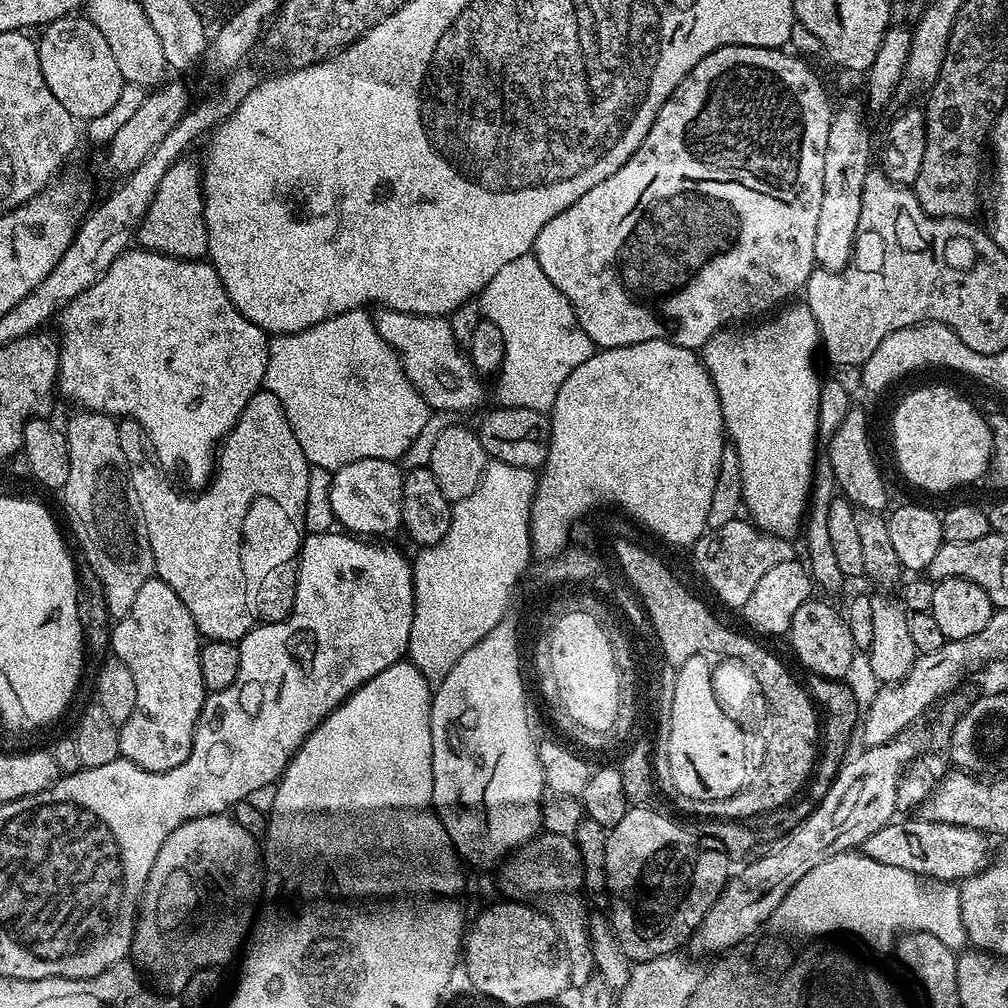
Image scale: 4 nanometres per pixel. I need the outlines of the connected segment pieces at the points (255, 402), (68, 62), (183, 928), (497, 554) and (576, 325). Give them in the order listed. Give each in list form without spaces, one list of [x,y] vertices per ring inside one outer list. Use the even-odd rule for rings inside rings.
[[[258,390],[252,395],[236,424],[219,445],[218,467],[208,487],[195,494],[185,494],[173,487],[169,477],[160,471],[155,459],[146,454],[146,437],[135,420],[124,418],[119,421],[118,438],[122,442],[122,454],[126,454],[128,481],[132,484],[134,498],[140,507],[140,517],[144,519],[146,534],[150,538],[150,550],[154,554],[156,567],[155,575],[162,582],[166,582],[166,586],[170,586],[170,590],[174,590],[178,598],[182,598],[182,606],[190,610],[190,618],[194,618],[201,637],[236,644],[254,627],[252,611],[250,606],[246,606],[246,578],[242,578],[240,557],[240,535],[249,515],[248,503],[255,496],[303,498],[310,487],[310,465],[306,454],[302,454],[302,446],[298,446],[290,430],[290,422],[286,422],[282,402],[278,402],[278,398],[266,390]]]
[[[69,14],[45,25],[38,38],[39,66],[51,94],[72,118],[87,122],[118,102],[125,82],[105,35],[86,16]]]
[[[228,814],[199,816],[182,822],[162,842],[150,866],[140,907],[136,909],[136,929],[130,953],[135,967],[145,973],[148,971],[161,984],[161,989],[169,988],[164,990],[172,994],[183,993],[196,972],[215,969],[220,966],[216,964],[226,963],[236,951],[236,955],[241,951],[250,920],[240,912],[220,912],[220,892],[244,904],[261,895],[262,852],[257,837],[242,830],[242,826]]]
[[[495,458],[489,459],[488,465],[484,467],[484,473],[475,490],[470,494],[459,497],[452,504],[450,528],[446,530],[444,537],[437,544],[421,547],[417,551],[420,553],[417,554],[416,560],[414,556],[411,561],[412,589],[414,590],[414,622],[410,622],[410,638],[408,639],[406,656],[411,663],[415,664],[416,669],[428,679],[429,684],[433,686],[440,684],[442,678],[446,678],[446,674],[450,674],[454,662],[458,658],[462,658],[462,654],[466,654],[466,650],[470,650],[470,646],[477,644],[483,636],[494,628],[495,624],[498,624],[501,617],[501,608],[507,608],[508,604],[513,602],[512,588],[515,580],[525,573],[526,567],[529,565],[528,558],[532,558],[534,554],[532,551],[532,535],[530,534],[530,514],[532,513],[532,499],[536,493],[537,479],[537,473],[533,469],[512,466]]]
[[[531,254],[522,258],[514,258],[514,262],[506,262],[506,266],[502,266],[502,270],[498,270],[498,274],[494,274],[494,278],[490,278],[490,282],[486,282],[484,291],[480,293],[478,299],[483,319],[494,322],[494,326],[498,326],[498,330],[502,330],[502,342],[506,342],[504,366],[498,373],[500,381],[496,384],[495,403],[502,408],[525,408],[526,410],[538,410],[545,414],[551,413],[554,406],[554,398],[558,398],[558,390],[562,390],[562,382],[566,382],[566,378],[570,378],[570,374],[574,374],[574,370],[578,366],[582,366],[582,362],[586,362],[586,358],[590,358],[594,351],[590,334],[586,334],[586,330],[582,330],[582,326],[574,314],[574,306],[570,306],[566,294],[562,294],[558,290],[558,286],[554,286],[554,282],[550,282],[550,278],[546,278],[546,273],[542,270],[542,266],[538,266],[536,257]]]

